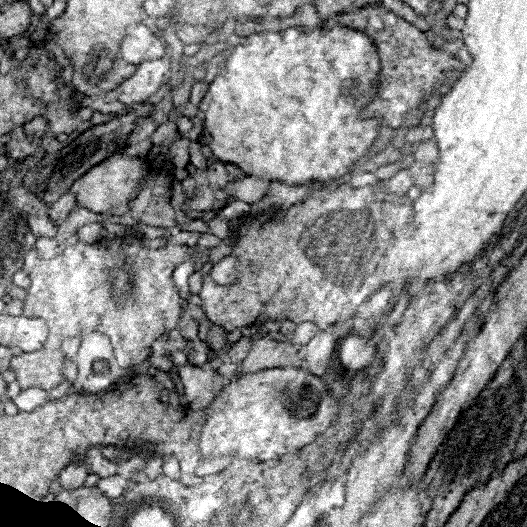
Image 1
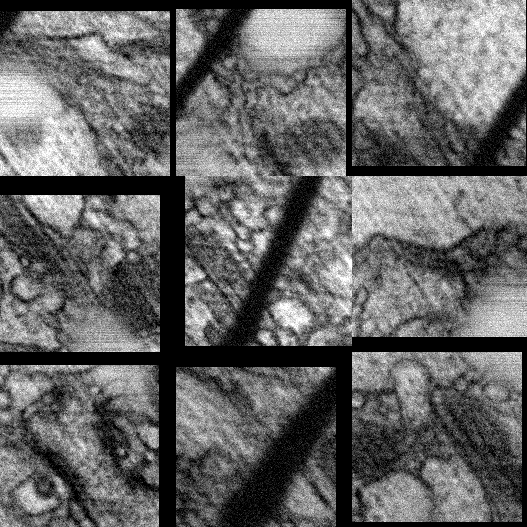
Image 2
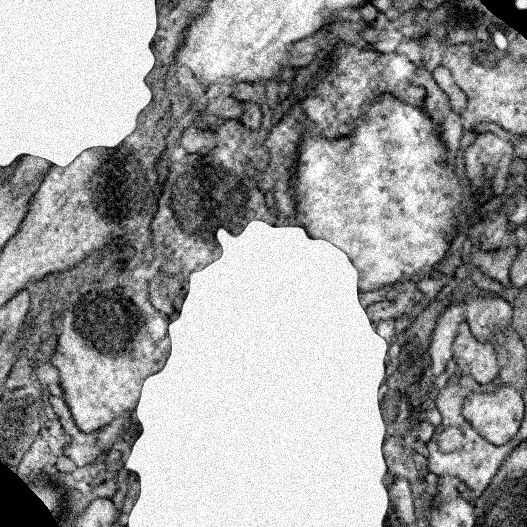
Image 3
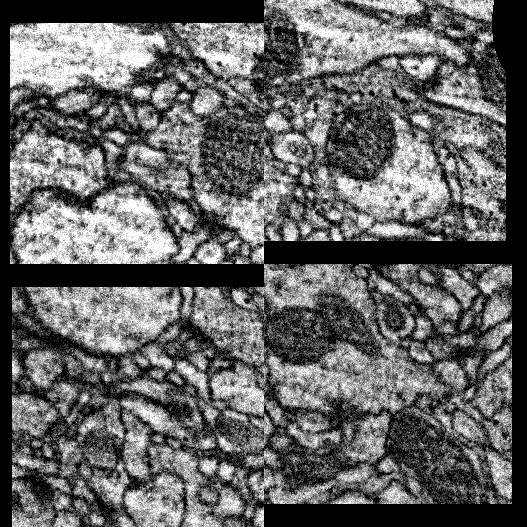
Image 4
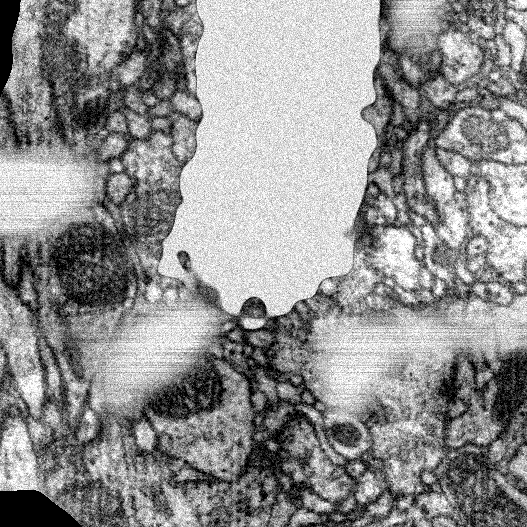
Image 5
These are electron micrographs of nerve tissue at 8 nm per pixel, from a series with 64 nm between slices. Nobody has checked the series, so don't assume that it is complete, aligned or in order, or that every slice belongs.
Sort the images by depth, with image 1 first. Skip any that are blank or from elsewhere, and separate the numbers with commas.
1, 2, 3, 4, 5

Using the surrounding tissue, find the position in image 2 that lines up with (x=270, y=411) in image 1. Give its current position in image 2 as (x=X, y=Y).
(x=41, y=137)

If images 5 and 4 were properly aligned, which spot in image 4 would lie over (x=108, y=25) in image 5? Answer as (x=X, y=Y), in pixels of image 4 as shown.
(x=49, y=64)

